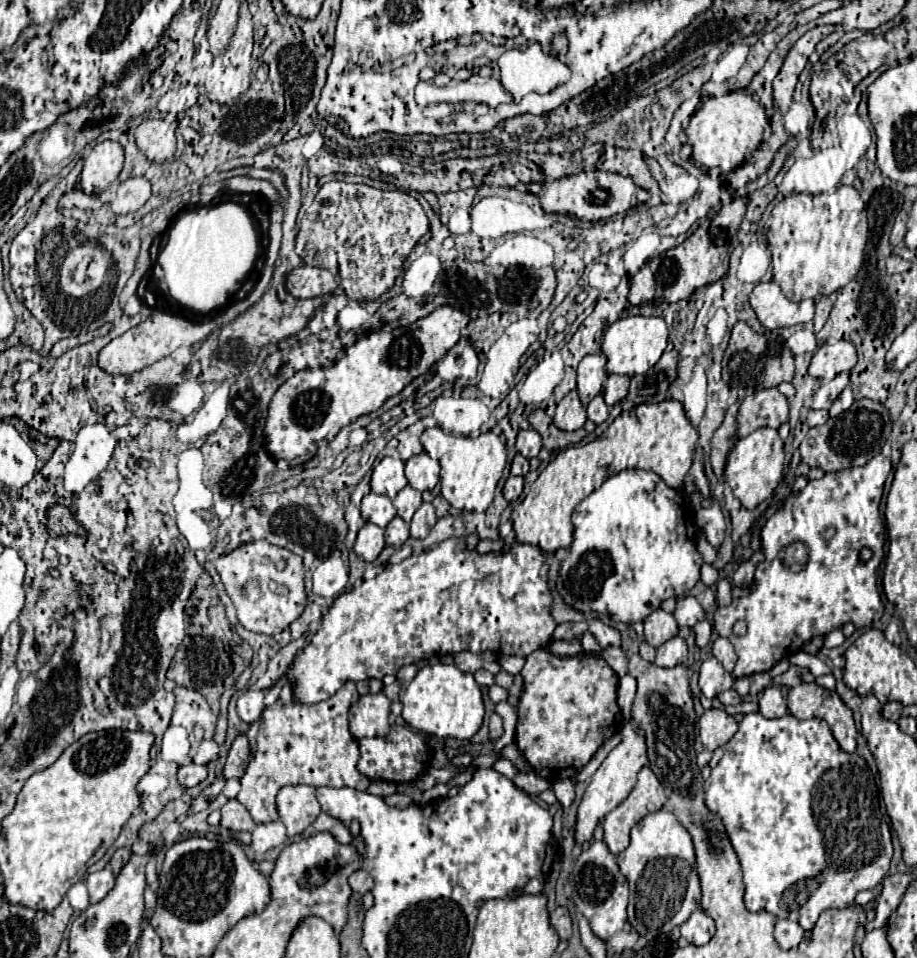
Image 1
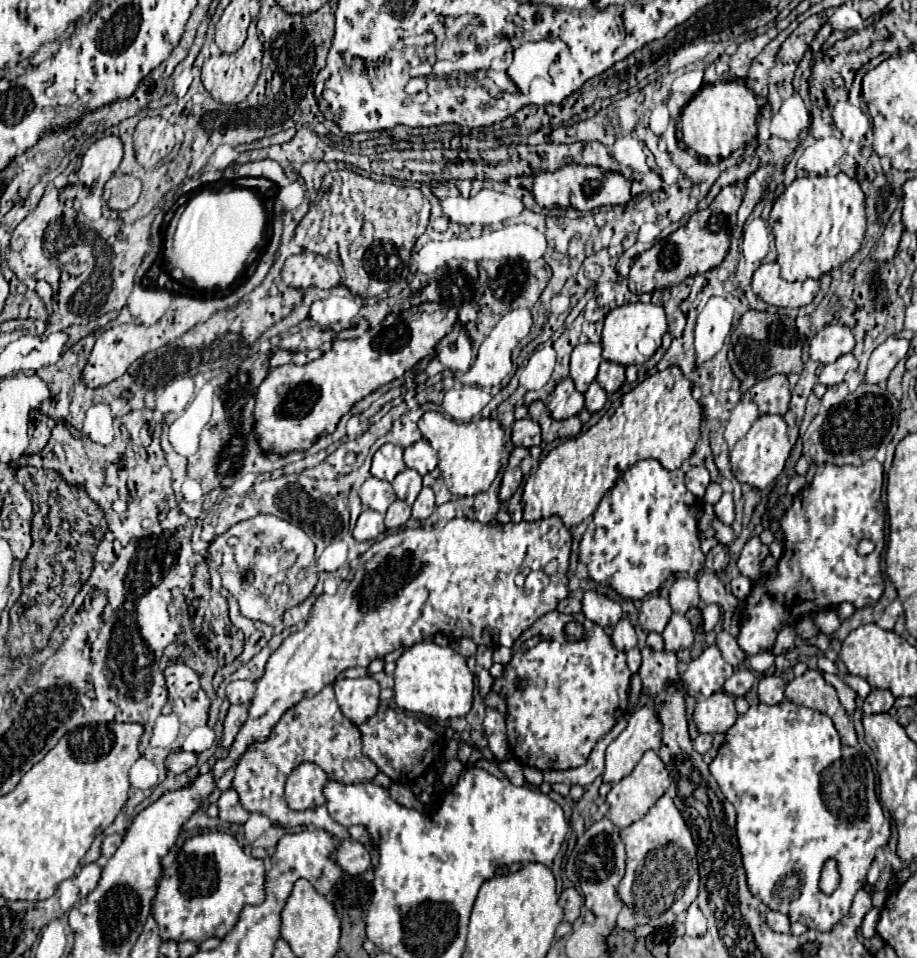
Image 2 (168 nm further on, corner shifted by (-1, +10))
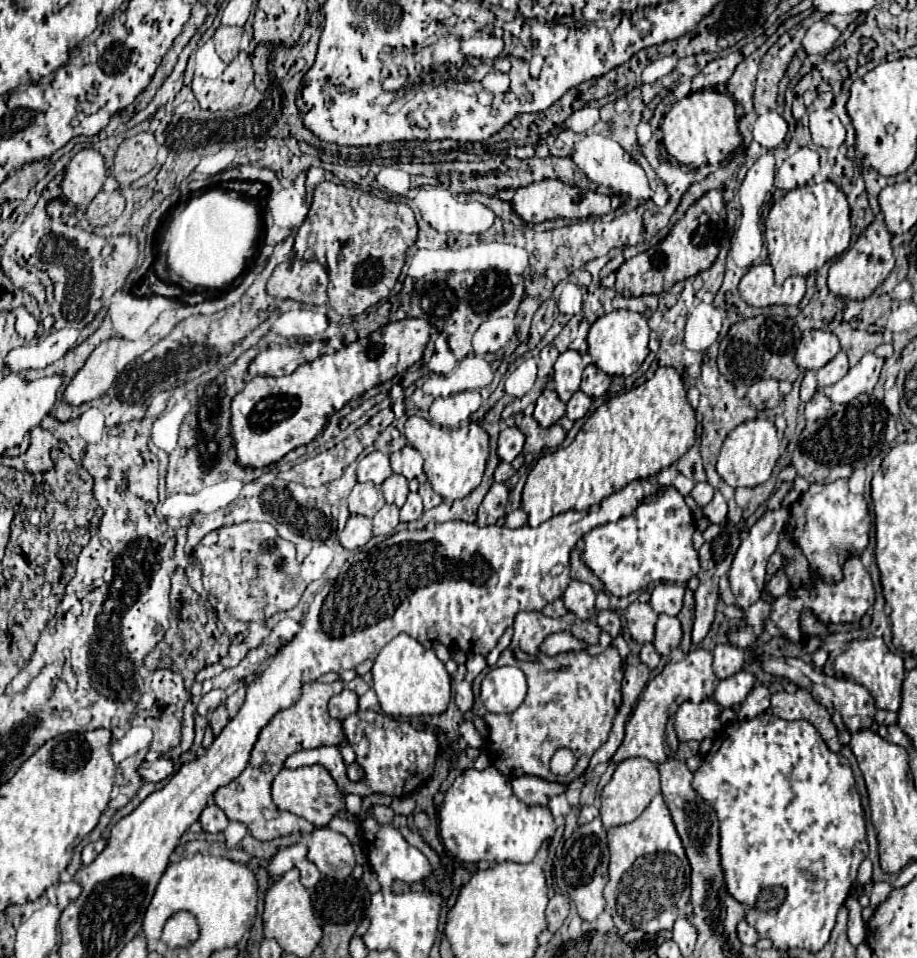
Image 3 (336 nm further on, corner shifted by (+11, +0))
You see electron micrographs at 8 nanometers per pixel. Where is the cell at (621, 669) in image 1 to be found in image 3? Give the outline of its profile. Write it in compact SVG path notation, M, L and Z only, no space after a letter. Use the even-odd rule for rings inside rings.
M600 610L598 612L598 618L596 618L596 624L602 628L602 630L606 630L612 638L618 638L620 636L620 630L622 630L622 626L620 626L620 618L618 618L618 614L616 612L608 612L608 610Z

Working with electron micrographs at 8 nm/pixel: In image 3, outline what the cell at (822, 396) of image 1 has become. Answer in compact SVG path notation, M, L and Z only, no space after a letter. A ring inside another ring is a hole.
M838 352L824 368L820 368L820 370L816 372L818 388L832 386L832 384L838 382L846 372L848 372L848 358L846 358L844 352Z

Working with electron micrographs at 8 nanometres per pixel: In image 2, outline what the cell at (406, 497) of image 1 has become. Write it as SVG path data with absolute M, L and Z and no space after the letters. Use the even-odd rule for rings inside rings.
M406 468L404 472L400 472L400 476L396 476L396 480L392 480L392 486L400 500L404 500L406 504L414 504L418 492L422 490L422 476Z

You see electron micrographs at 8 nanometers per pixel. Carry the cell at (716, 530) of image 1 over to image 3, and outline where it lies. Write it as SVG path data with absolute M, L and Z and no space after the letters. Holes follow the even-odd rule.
M720 492L714 494L712 502L702 510L704 516L712 522L712 524L718 524L718 526L724 526L726 524L726 500Z

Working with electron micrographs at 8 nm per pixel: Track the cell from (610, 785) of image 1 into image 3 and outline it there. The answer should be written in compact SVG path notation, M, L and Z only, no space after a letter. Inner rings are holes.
M696 648L692 650L684 660L676 662L676 664L668 664L658 676L654 676L644 694L640 696L630 720L626 722L626 734L624 740L620 744L620 748L616 750L616 754L612 756L614 764L620 764L626 758L632 756L646 756L650 762L664 762L666 760L666 752L664 752L664 728L666 722L670 718L672 712L678 710L678 706L682 702L702 702L712 698L716 686L718 686L718 678L712 672L712 654L704 648Z

